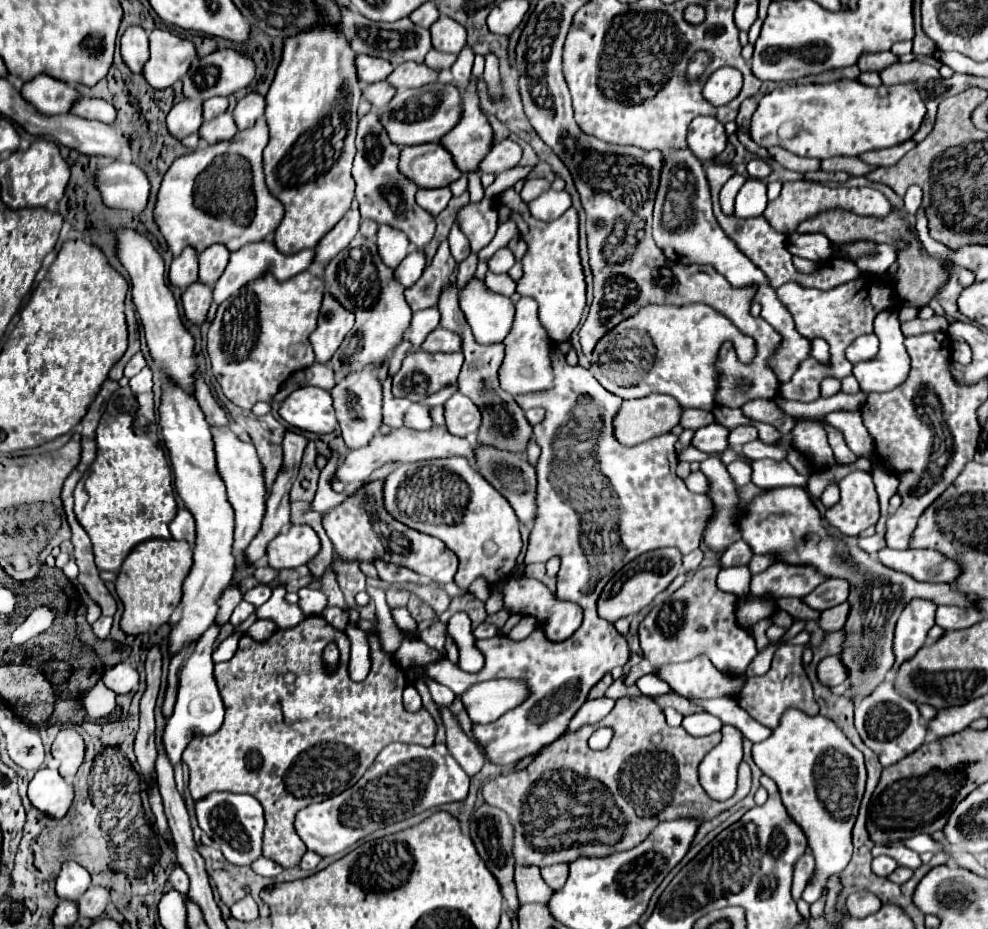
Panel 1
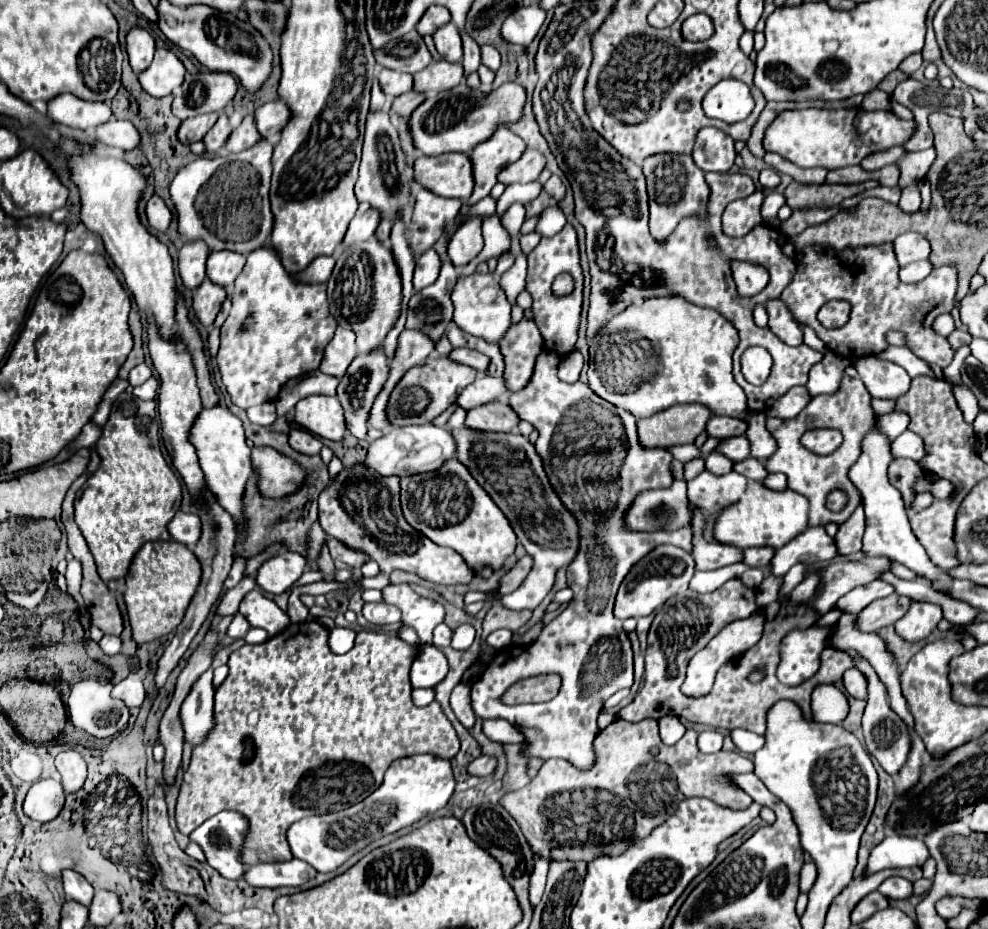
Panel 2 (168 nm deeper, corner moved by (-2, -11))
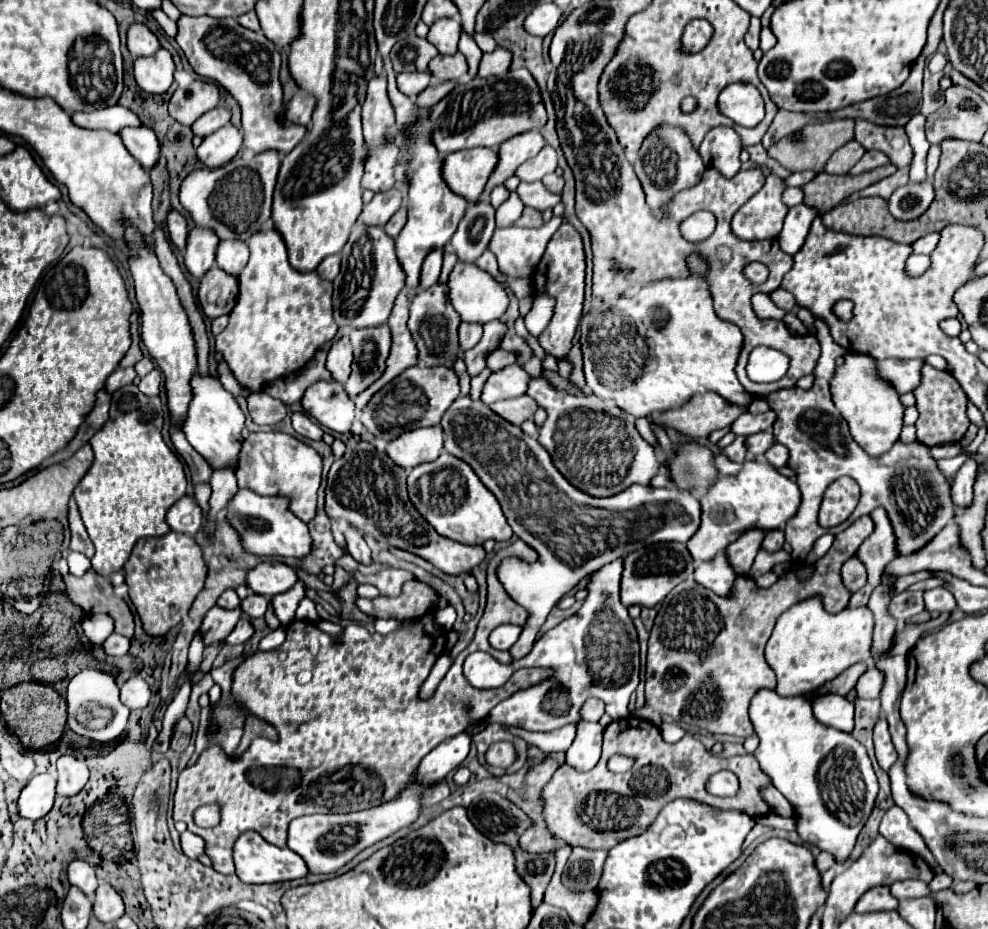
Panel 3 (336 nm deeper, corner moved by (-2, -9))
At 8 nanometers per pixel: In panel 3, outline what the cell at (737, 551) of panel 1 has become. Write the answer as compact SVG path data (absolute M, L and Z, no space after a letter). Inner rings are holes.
M772 530L772 534L766 534L762 540L762 550L766 552L778 552L782 550L784 544L784 532L782 530Z

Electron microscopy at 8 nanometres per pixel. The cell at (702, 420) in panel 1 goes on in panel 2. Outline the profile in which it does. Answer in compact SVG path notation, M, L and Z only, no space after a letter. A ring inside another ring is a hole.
M712 416L706 426L710 436L716 438L732 438L732 436L742 436L748 430L748 422L740 418L730 418L730 416Z

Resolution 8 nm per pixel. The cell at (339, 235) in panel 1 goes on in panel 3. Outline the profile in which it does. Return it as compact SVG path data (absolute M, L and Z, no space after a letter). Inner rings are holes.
M392 188L388 192L380 192L368 202L358 216L358 222L364 226L384 226L392 214L400 208L402 204L402 192L398 188Z

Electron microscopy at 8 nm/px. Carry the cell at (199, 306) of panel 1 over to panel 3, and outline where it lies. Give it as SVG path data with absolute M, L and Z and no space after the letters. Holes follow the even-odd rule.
M218 266L208 270L200 282L200 292L198 300L204 310L204 314L212 320L222 314L230 314L238 294L238 282L234 276L224 274Z

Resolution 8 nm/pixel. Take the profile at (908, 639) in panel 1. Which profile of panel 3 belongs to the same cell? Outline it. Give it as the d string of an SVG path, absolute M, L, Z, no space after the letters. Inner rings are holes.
M946 588L926 590L924 592L924 604L926 604L928 612L942 612L942 610L952 612L956 608L956 600Z

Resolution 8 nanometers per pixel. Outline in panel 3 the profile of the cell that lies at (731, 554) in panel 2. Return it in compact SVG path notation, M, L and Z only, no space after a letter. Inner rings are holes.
M748 530L744 532L734 544L730 544L724 552L728 558L728 564L736 570L736 574L748 574L750 566L760 550L760 542L762 542L764 534L760 534L760 530Z

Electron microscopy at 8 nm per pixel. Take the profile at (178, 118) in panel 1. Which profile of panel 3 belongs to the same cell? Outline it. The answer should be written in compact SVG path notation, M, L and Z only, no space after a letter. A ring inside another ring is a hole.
M218 106L218 108L206 112L204 116L200 116L200 118L192 124L192 132L194 132L194 136L202 136L202 138L204 138L204 136L216 132L220 126L224 126L224 124L228 124L228 122L230 122L230 110Z

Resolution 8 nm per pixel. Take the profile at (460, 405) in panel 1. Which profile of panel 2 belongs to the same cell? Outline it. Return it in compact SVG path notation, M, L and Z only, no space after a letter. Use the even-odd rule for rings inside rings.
M492 402L478 408L468 410L466 426L476 430L492 430L492 432L512 432L516 430L520 418L506 402Z

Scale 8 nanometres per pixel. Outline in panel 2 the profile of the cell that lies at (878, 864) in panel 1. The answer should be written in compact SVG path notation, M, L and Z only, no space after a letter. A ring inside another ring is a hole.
M888 878L880 884L878 892L882 892L884 896L892 900L906 900L912 896L912 882L902 880L902 878Z

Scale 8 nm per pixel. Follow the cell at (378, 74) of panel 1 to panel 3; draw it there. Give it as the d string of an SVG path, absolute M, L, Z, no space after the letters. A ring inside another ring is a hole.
M402 72L396 76L396 82L402 94L418 96L430 84L430 74L428 72Z

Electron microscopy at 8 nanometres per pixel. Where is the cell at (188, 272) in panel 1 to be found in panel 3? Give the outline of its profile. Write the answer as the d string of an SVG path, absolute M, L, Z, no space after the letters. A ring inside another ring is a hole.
M194 228L188 234L184 250L184 266L194 278L202 278L214 266L214 254L218 246L216 234L208 228Z

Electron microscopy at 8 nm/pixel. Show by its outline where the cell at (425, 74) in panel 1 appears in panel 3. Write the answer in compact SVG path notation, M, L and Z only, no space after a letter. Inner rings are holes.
M456 52L454 56L442 56L442 54L438 54L428 64L428 70L440 82L446 82L446 80L462 80L462 78L466 78L468 64L466 64L466 58L460 52Z

